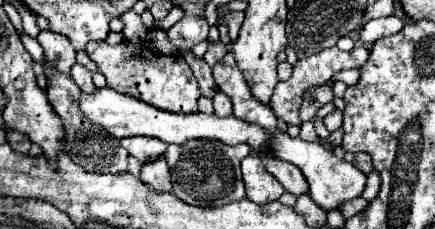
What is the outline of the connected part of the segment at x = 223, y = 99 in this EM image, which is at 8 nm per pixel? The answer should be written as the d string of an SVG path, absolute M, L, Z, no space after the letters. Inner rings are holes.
M216 92L216 96L212 100L214 100L214 114L218 114L218 116L230 116L232 114L232 102L226 94Z

